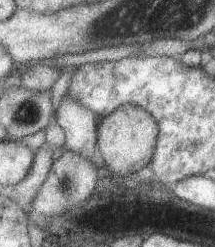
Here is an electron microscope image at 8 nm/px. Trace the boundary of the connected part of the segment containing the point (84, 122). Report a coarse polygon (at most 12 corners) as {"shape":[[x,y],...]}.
{"shape":[[64,94],[54,122],[64,147],[93,163],[99,116]]}

